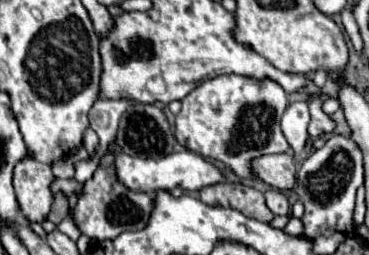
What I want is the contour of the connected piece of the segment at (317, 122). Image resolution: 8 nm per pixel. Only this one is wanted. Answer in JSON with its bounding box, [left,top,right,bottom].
[309,98,335,140]

